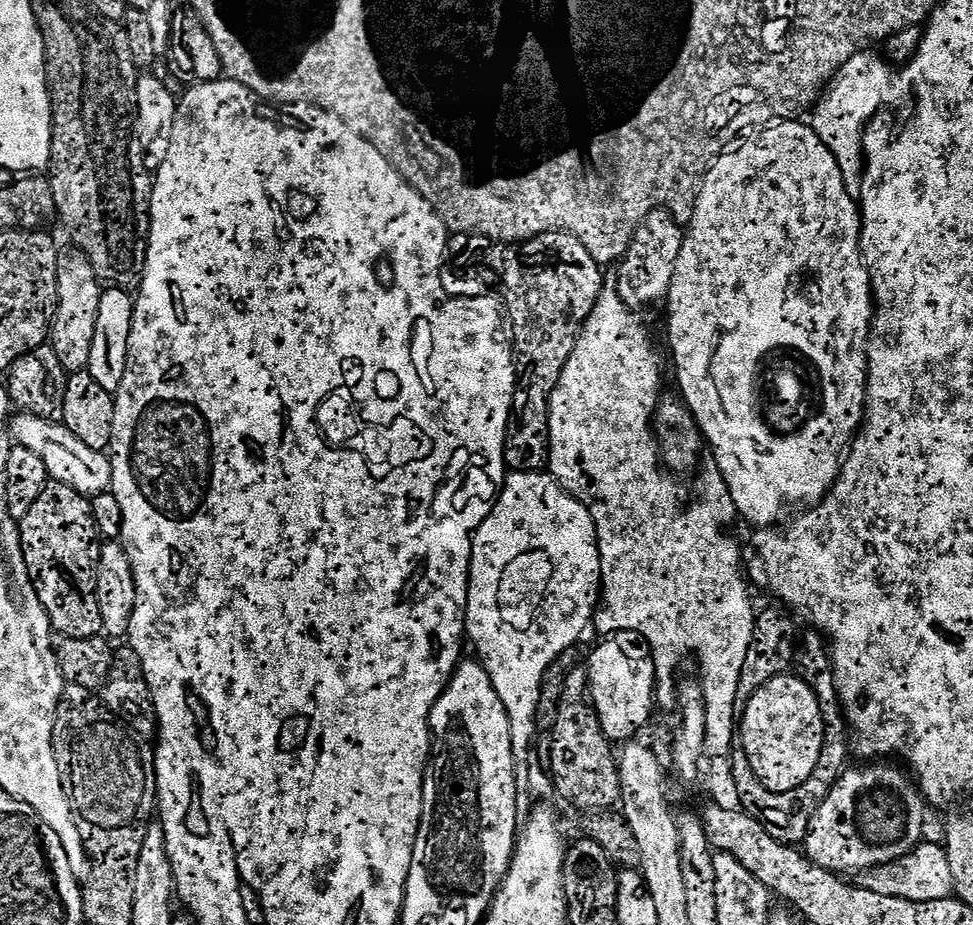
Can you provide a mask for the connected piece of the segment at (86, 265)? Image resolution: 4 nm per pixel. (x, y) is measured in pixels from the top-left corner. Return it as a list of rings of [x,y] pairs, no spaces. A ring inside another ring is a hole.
[[[75,246],[57,255],[58,298],[56,299],[56,317],[52,319],[50,333],[50,347],[58,358],[65,373],[75,374],[87,369],[90,362],[90,346],[94,346],[94,326],[98,326],[98,302],[102,285],[100,279],[94,274],[94,266],[82,254],[82,250]]]

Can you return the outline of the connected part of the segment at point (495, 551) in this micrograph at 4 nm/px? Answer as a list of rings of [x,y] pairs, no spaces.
[[[547,471],[542,472],[512,472],[505,475],[504,487],[501,488],[496,502],[492,506],[492,513],[478,526],[476,533],[472,535],[472,561],[468,567],[468,605],[466,606],[466,618],[464,619],[464,631],[470,644],[476,647],[475,659],[486,670],[506,714],[510,718],[510,738],[514,750],[514,774],[522,777],[522,784],[528,787],[528,793],[523,793],[522,808],[525,813],[531,814],[541,807],[544,796],[552,796],[551,775],[546,771],[545,761],[536,753],[536,711],[540,708],[540,691],[544,688],[544,675],[548,672],[548,667],[583,634],[593,623],[598,611],[598,605],[602,600],[602,585],[600,575],[602,574],[602,562],[600,561],[600,551],[598,550],[598,534],[594,526],[594,518],[586,510],[586,506],[579,500],[575,500],[563,486]]]

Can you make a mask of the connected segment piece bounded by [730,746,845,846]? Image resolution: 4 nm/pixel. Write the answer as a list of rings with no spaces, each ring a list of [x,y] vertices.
[[[832,746],[825,747],[824,758],[818,762],[814,774],[802,787],[786,794],[774,794],[766,791],[756,781],[756,776],[750,770],[750,762],[744,757],[743,751],[733,751],[730,761],[734,782],[738,786],[742,811],[750,818],[757,820],[766,830],[766,834],[770,834],[770,838],[793,846],[803,845],[808,827],[818,810],[820,802],[828,797],[829,790],[835,786],[842,769],[845,767],[843,754]]]

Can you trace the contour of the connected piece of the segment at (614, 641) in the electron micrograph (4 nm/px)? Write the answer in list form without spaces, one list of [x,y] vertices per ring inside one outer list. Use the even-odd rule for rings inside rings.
[[[617,632],[609,635],[588,656],[586,671],[588,673],[588,694],[596,718],[604,731],[605,738],[610,742],[628,742],[633,739],[635,732],[640,732],[648,724],[652,716],[656,698],[656,667],[652,661],[652,652],[648,645],[640,639],[636,632]]]

